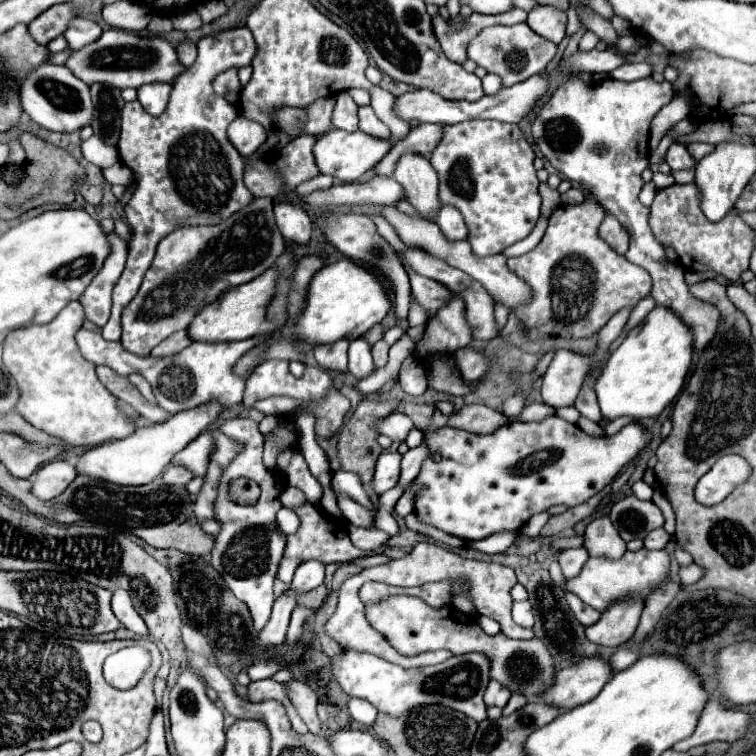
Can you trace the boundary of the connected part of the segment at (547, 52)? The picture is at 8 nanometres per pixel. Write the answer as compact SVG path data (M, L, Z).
M526 23L512 25L512 27L504 27L504 25L488 27L468 45L468 57L476 65L484 67L488 73L500 75L504 87L512 87L536 73L542 73L546 65L554 59L554 55L556 55L556 45L536 35Z

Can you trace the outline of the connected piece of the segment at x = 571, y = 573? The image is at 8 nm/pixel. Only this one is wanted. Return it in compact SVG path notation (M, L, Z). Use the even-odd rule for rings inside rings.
M580 547L580 549L564 549L564 551L560 551L558 561L560 561L560 567L562 567L564 577L566 577L566 579L576 577L576 575L582 571L584 563L588 561L588 557L590 557L590 555L588 555L588 551L586 551L584 547Z

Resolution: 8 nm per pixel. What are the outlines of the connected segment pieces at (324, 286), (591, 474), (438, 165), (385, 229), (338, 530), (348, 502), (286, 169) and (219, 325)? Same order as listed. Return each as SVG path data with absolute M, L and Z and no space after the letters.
M342 259L338 263L326 265L312 277L308 287L308 303L296 321L296 337L310 345L334 343L334 339L354 339L356 335L364 335L372 325L380 323L388 315L390 307L392 307L392 301L384 285L368 269L360 267L350 259Z
M548 417L540 423L510 423L492 435L476 435L452 427L440 427L432 435L424 435L428 451L438 451L440 463L428 457L422 461L420 473L412 483L416 517L448 535L464 541L486 539L498 531L520 531L528 519L552 505L580 505L612 483L620 471L650 443L650 433L640 423L628 423L616 435L590 437L578 425L560 417Z
M468 121L444 127L430 163L440 177L440 201L454 205L466 221L474 255L502 253L506 247L530 235L540 217L540 181L532 165L534 157L534 149L518 125Z
M371 215L373 222L376 225L378 233L393 245L392 247L397 252L404 252L406 246L402 243L398 235L396 235L393 227L382 216Z
M304 503L300 507L294 507L296 515L300 517L300 527L296 533L286 535L286 549L278 567L278 579L282 579L284 583L290 583L294 577L294 571L300 563L315 559L322 563L346 563L352 561L354 557L362 557L362 549L354 547L350 543L348 532L332 517L326 517L324 513L320 513L312 503Z
M336 493L336 503L338 503L338 509L342 511L342 515L352 525L360 525L360 527L370 527L372 525L374 511L364 509L360 503L356 503L354 499L350 499L346 493Z
M300 135L280 149L280 157L276 159L276 165L282 171L284 183L288 185L286 191L292 191L298 183L308 181L320 173L312 153L314 145L316 145L316 137Z
M270 267L264 271L260 277L256 277L252 283L244 283L240 287L228 289L220 301L204 307L200 315L192 321L192 327L188 327L190 337L194 341L210 341L210 343L222 343L222 341L240 341L240 339L250 339L256 335L270 335L276 331L276 323L270 323L266 313L268 305L276 295L276 285L278 285L278 275L276 267Z

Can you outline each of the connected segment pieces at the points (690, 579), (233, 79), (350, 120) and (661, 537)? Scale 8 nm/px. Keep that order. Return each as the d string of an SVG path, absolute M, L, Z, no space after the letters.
M692 563L690 567L682 567L680 569L680 579L682 579L682 585L694 585L698 583L700 579L704 577L704 569L696 563Z
M232 67L232 69L224 71L224 73L220 73L220 75L214 79L212 85L214 85L214 91L216 91L218 95L224 95L224 93L228 93L228 91L240 91L238 69Z
M342 91L336 97L336 107L334 107L334 117L332 123L336 129L344 129L344 131L356 131L358 129L358 105L354 103L354 99L350 97L348 91Z
M660 527L660 529L650 531L650 535L646 535L644 547L646 547L646 549L664 549L668 541L670 541L670 535Z

